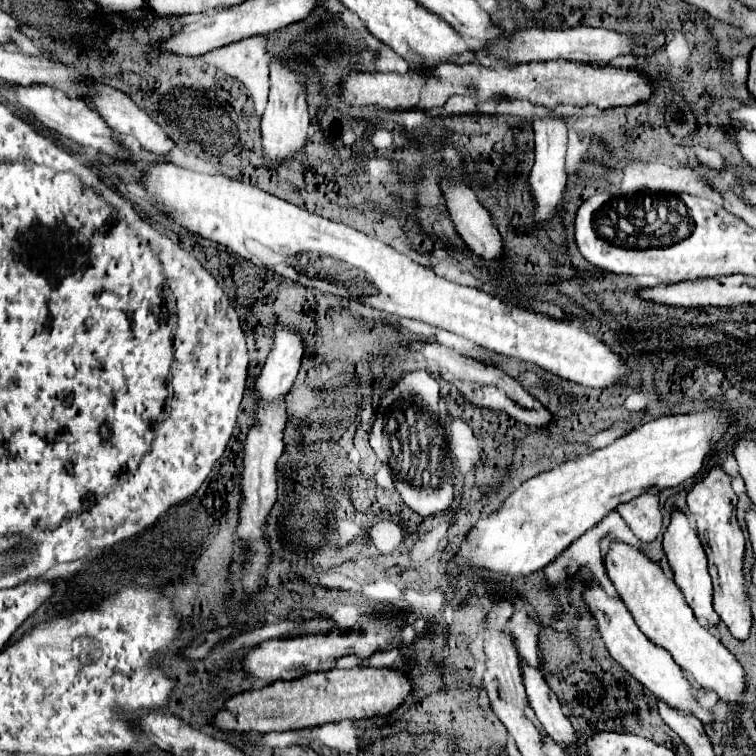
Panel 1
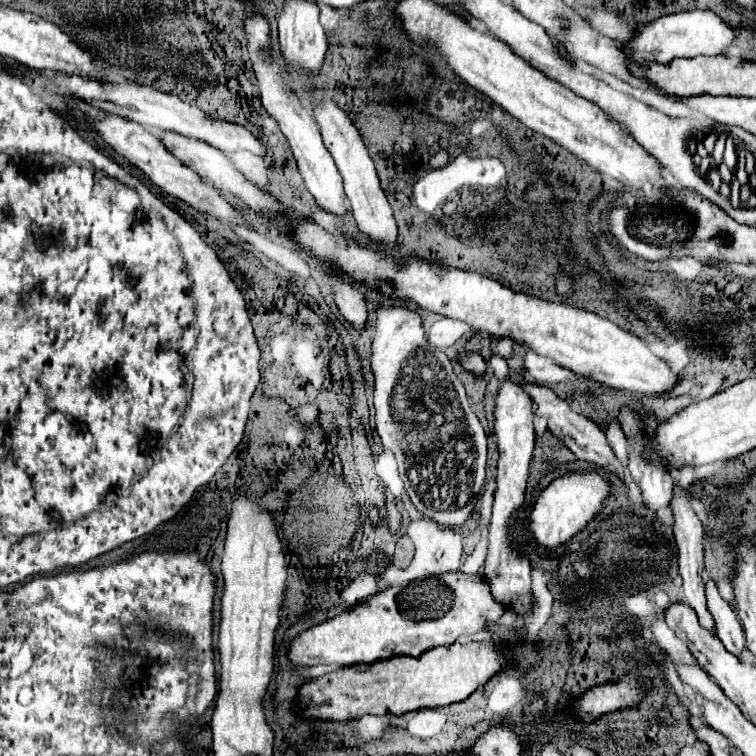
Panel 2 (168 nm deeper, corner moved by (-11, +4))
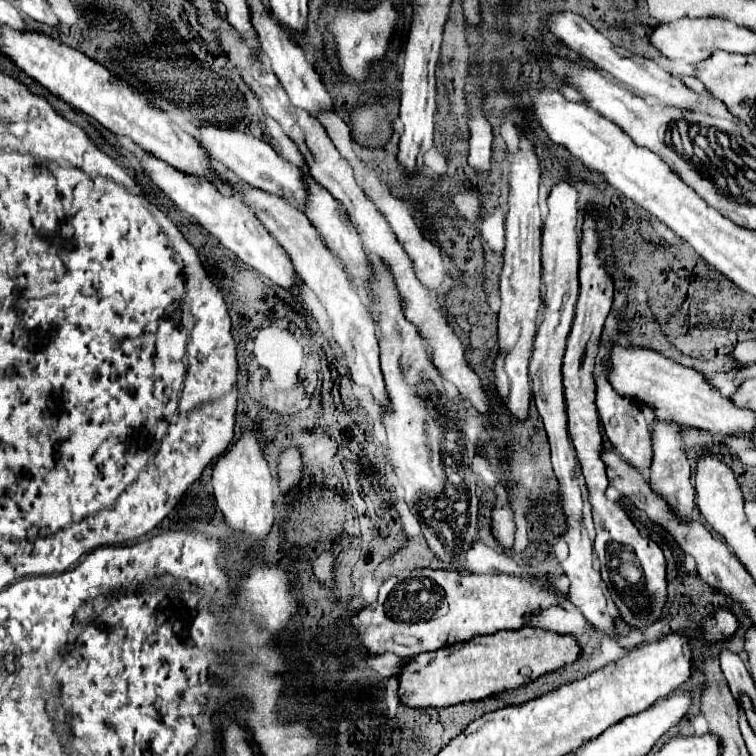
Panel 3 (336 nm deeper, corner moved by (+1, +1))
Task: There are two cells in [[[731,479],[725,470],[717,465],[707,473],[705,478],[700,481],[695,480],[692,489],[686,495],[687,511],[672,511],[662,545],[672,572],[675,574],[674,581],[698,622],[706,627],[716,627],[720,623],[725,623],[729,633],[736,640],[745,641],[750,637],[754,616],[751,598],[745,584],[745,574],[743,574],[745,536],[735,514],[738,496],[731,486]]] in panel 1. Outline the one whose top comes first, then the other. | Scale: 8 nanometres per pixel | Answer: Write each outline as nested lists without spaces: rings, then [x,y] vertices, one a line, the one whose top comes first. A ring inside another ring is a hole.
[[[714,466],[705,478],[696,481],[686,495],[686,509],[695,529],[702,550],[707,558],[708,571],[712,578],[712,605],[715,612],[725,623],[729,633],[736,640],[749,639],[753,626],[751,598],[747,593],[745,574],[743,574],[743,557],[745,556],[745,536],[736,518],[738,496],[731,484],[732,478],[720,466]]]
[[[674,510],[670,517],[670,524],[664,532],[662,545],[672,572],[675,574],[674,581],[698,622],[706,627],[716,627],[722,621],[713,609],[712,578],[708,571],[707,558],[705,551],[702,550],[698,531],[696,531],[695,524],[687,511]]]

